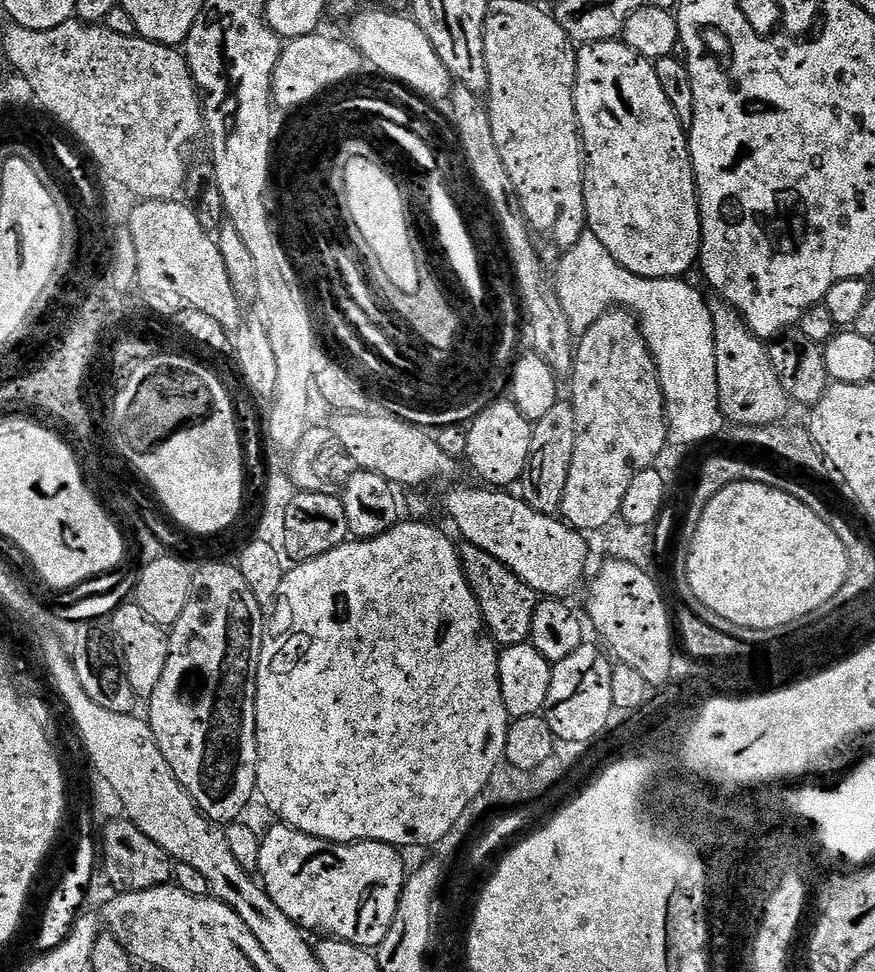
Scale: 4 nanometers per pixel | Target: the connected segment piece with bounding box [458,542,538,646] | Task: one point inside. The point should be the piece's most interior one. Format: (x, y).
(508, 606)

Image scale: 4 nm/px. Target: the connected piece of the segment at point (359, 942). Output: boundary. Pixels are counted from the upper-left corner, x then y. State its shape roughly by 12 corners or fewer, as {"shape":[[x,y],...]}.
{"shape":[[283,822],[259,879],[301,929],[369,950],[397,923],[391,844]]}

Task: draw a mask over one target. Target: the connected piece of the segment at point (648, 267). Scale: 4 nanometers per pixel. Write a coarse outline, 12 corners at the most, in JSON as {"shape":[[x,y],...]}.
{"shape":[[619,39],[576,53],[587,231],[642,278],[700,254],[685,125]]}

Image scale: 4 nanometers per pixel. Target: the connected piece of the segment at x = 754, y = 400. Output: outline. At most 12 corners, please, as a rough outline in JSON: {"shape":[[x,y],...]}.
{"shape":[[709,299],[723,419],[783,420],[790,399],[765,341]]}

